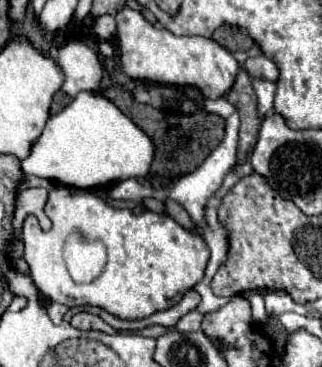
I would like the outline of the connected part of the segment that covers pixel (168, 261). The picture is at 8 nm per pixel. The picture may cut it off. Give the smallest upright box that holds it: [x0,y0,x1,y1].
[21,187,209,319]

